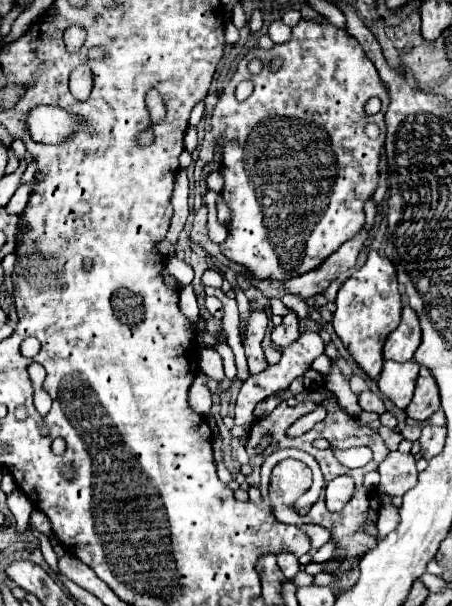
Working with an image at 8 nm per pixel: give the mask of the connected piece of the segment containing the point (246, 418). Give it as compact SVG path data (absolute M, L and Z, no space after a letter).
M301 332L299 338L295 342L291 342L287 348L283 348L283 356L277 364L273 366L267 366L263 372L259 374L253 374L249 376L241 390L239 390L239 396L237 396L237 404L235 404L235 426L243 426L243 424L251 424L255 418L253 418L253 408L257 402L261 402L263 398L267 398L269 394L277 392L279 388L289 388L291 380L297 378L297 376L303 376L307 372L307 368L311 366L311 362L323 354L323 346L325 342L321 340L321 336L317 332Z

